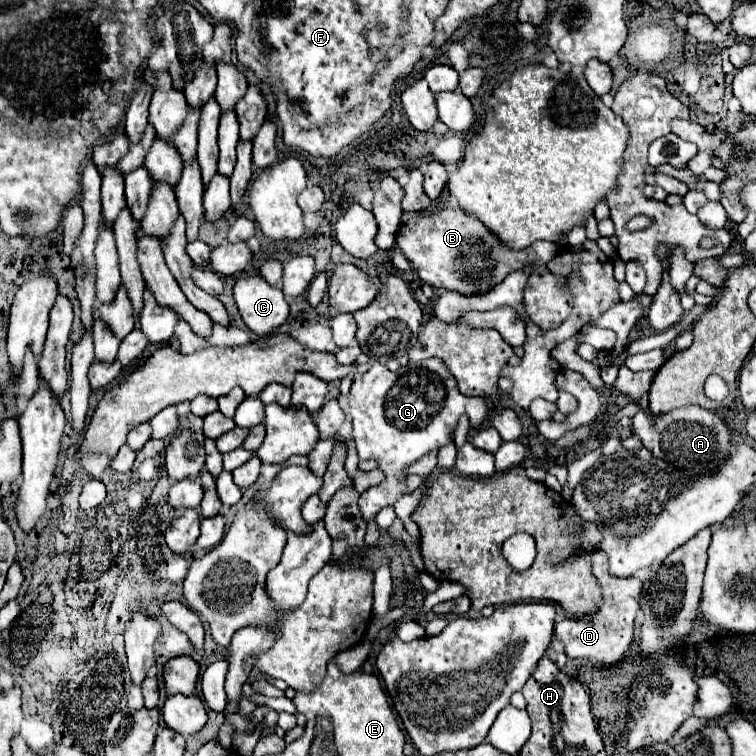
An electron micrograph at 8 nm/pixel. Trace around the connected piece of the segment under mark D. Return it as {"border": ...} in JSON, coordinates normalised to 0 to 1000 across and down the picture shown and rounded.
{"border":[[[796,728],[783,730],[783,759],[788,762],[788,767],[796,778],[796,799],[794,799],[791,810],[738,820],[733,839],[738,847],[746,849],[749,865],[754,870],[780,873],[780,876],[794,878],[796,884],[810,884],[828,868],[831,854],[839,844],[839,817],[844,810],[847,786],[849,786],[849,767],[807,762],[804,746],[802,746],[802,733]]]}

